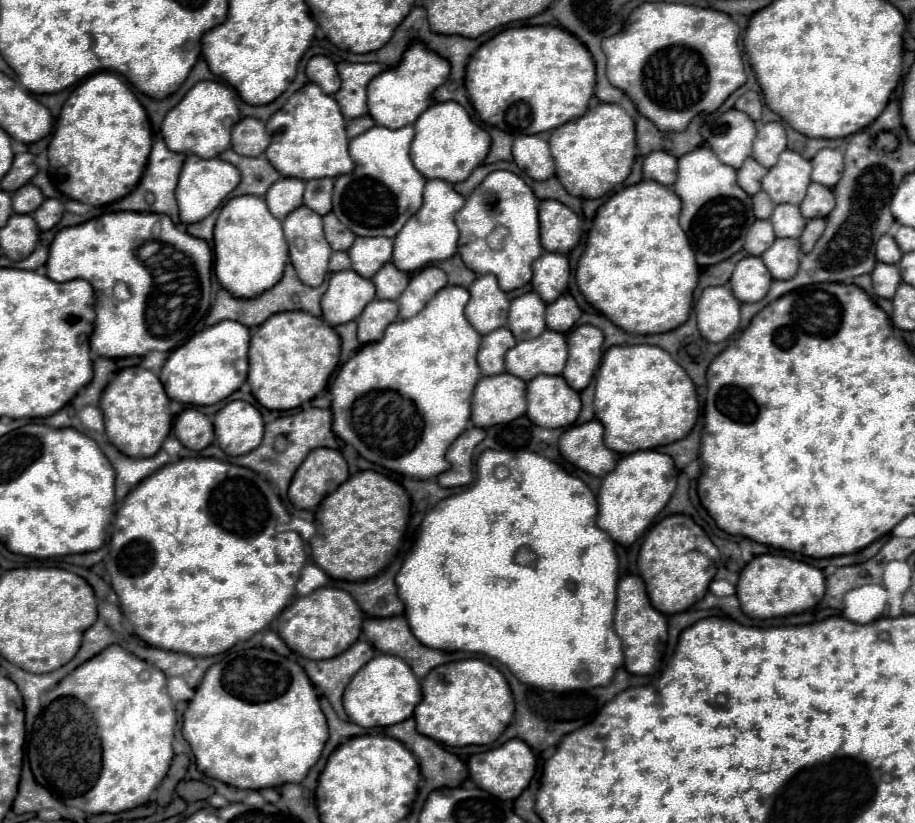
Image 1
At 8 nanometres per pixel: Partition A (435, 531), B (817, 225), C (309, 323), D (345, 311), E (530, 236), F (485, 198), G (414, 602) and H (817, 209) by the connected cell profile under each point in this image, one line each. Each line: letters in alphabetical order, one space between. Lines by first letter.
A G
B
C
D
E F
H

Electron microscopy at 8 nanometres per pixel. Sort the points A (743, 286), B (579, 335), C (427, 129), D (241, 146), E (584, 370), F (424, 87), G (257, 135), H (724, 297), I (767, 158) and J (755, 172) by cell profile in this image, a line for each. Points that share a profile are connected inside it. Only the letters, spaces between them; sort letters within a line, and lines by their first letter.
A
B E
C
D G
F
H
I
J

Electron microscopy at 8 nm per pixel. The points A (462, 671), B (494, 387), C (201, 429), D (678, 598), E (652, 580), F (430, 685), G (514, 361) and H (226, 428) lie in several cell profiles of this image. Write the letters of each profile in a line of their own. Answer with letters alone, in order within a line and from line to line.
A F
B
C
D E
G
H

